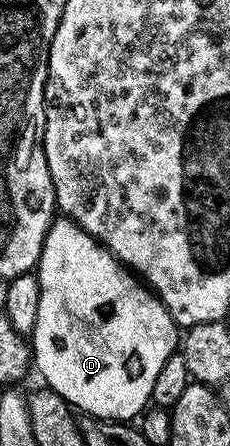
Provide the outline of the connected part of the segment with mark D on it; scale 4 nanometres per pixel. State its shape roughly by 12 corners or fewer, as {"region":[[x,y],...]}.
{"region":[[58,217],[31,362],[74,411],[129,422],[179,327]]}

